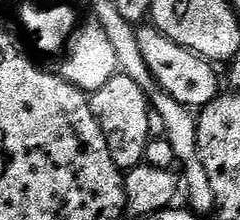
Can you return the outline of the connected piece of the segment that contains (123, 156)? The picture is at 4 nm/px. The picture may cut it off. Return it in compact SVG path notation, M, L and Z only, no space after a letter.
M117 72L107 77L95 93L89 94L92 115L96 115L96 123L100 123L100 131L104 135L104 143L108 143L108 151L112 154L112 163L120 170L135 169L146 160L146 144L152 140L152 110L146 93L128 79L128 75Z

